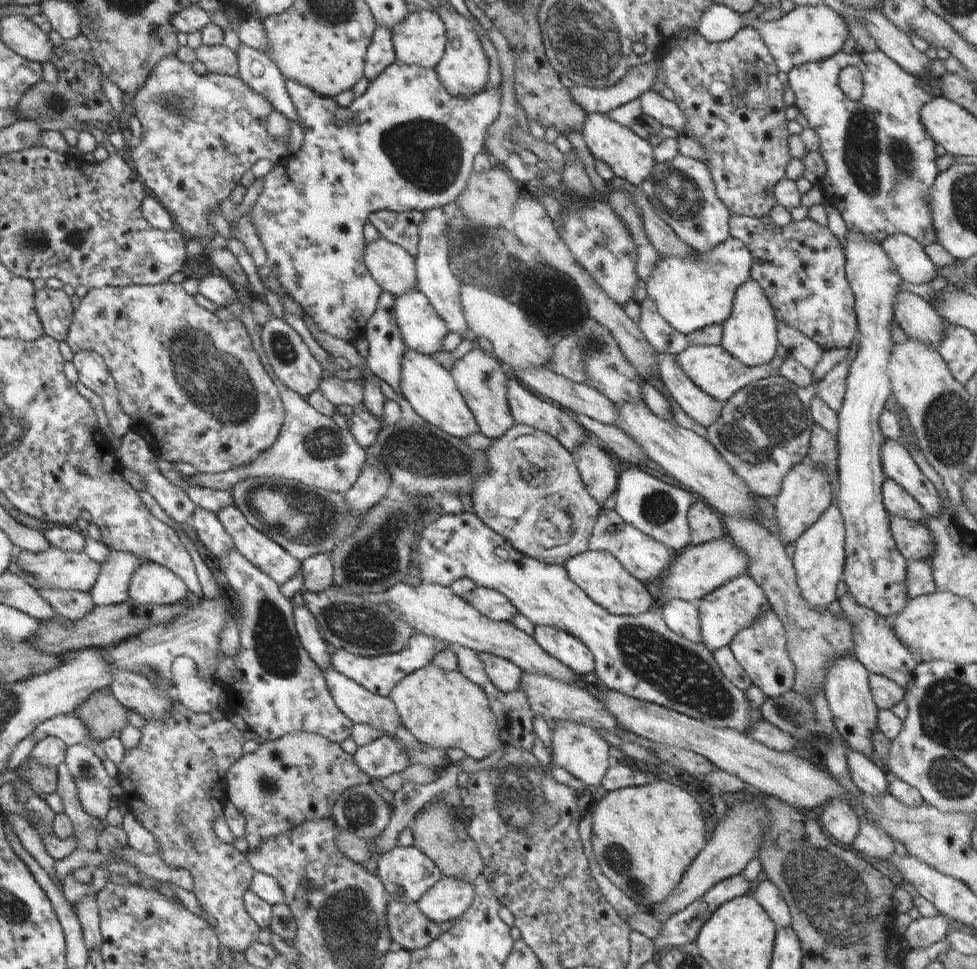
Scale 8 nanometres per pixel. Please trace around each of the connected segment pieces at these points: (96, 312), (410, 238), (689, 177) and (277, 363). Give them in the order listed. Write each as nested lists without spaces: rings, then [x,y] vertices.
[[[166,281],[159,285],[130,285],[125,287],[102,287],[90,289],[81,298],[80,306],[74,311],[72,324],[65,340],[72,352],[96,351],[114,377],[122,410],[131,418],[130,428],[137,432],[156,456],[177,468],[178,462],[187,462],[201,473],[225,473],[243,468],[275,443],[285,419],[285,408],[281,401],[278,384],[264,370],[249,334],[239,319],[220,321],[216,313],[201,307],[178,283]]]
[[[381,209],[370,213],[367,219],[370,220],[384,239],[400,245],[406,252],[410,253],[410,256],[415,258],[418,254],[419,226],[422,222],[422,217],[423,212],[420,211],[404,211],[400,213],[397,210]]]
[[[680,154],[668,162],[657,162],[652,174],[638,188],[647,196],[657,215],[694,251],[708,252],[729,237],[731,212],[718,198],[712,175],[704,162]]]
[[[271,316],[262,326],[261,341],[269,366],[276,373],[276,380],[280,384],[286,385],[300,396],[309,396],[318,389],[324,370],[310,353],[302,337],[284,319]]]

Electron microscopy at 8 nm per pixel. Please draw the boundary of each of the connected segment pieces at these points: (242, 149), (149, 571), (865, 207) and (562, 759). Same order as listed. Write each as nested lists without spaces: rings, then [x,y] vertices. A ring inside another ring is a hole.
[[[166,55],[160,62],[150,71],[150,75],[147,76],[145,83],[141,86],[141,89],[136,92],[133,98],[133,114],[141,122],[144,136],[142,142],[135,141],[135,145],[132,146],[131,157],[133,168],[140,175],[141,181],[144,185],[148,186],[154,196],[162,203],[162,206],[172,214],[177,228],[184,234],[187,239],[193,237],[207,240],[218,234],[215,230],[215,226],[211,226],[207,222],[206,212],[212,210],[212,208],[219,207],[222,200],[230,196],[230,192],[236,186],[240,185],[240,178],[247,170],[250,170],[254,166],[255,162],[258,162],[261,158],[268,158],[275,164],[285,160],[289,154],[287,151],[288,139],[275,139],[271,138],[266,128],[266,121],[268,115],[275,110],[270,104],[267,98],[263,98],[261,94],[253,91],[239,76],[233,77],[230,75],[221,75],[218,73],[208,72],[206,75],[197,75],[193,72],[190,64],[186,64],[177,58],[176,55]]]
[[[142,562],[134,571],[129,586],[129,598],[141,605],[176,605],[190,598],[186,583],[169,568]]]
[[[879,49],[856,54],[840,51],[826,60],[794,67],[788,76],[790,100],[807,118],[820,139],[818,152],[827,168],[825,182],[820,184],[821,191],[827,202],[840,211],[847,230],[863,232],[863,235],[871,236],[879,243],[896,233],[911,236],[923,247],[938,243],[929,205],[930,189],[939,173],[936,142],[920,122],[922,104],[930,102],[933,96],[926,90],[923,81],[905,72]],[[852,66],[860,70],[864,86],[858,102],[850,100],[839,85],[841,70]]]
[[[555,721],[556,726],[551,730],[554,764],[567,770],[572,776],[582,780],[587,784],[589,789],[595,789],[601,784],[606,771],[612,764],[610,754],[610,745],[598,731],[586,726],[585,724]]]

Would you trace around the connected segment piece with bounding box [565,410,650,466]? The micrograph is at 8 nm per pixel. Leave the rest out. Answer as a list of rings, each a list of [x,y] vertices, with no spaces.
[[[565,410],[574,420],[581,424],[586,432],[598,441],[606,450],[614,452],[618,458],[624,462],[631,462],[635,465],[642,465],[649,456],[631,439],[620,427],[616,425],[603,425],[598,421],[592,420],[584,415],[579,415],[574,411]]]

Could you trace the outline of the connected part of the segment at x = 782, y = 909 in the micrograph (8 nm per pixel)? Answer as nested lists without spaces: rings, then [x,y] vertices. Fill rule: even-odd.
[[[770,879],[761,881],[752,895],[774,921],[776,928],[791,926],[788,905],[781,897],[778,887]]]

